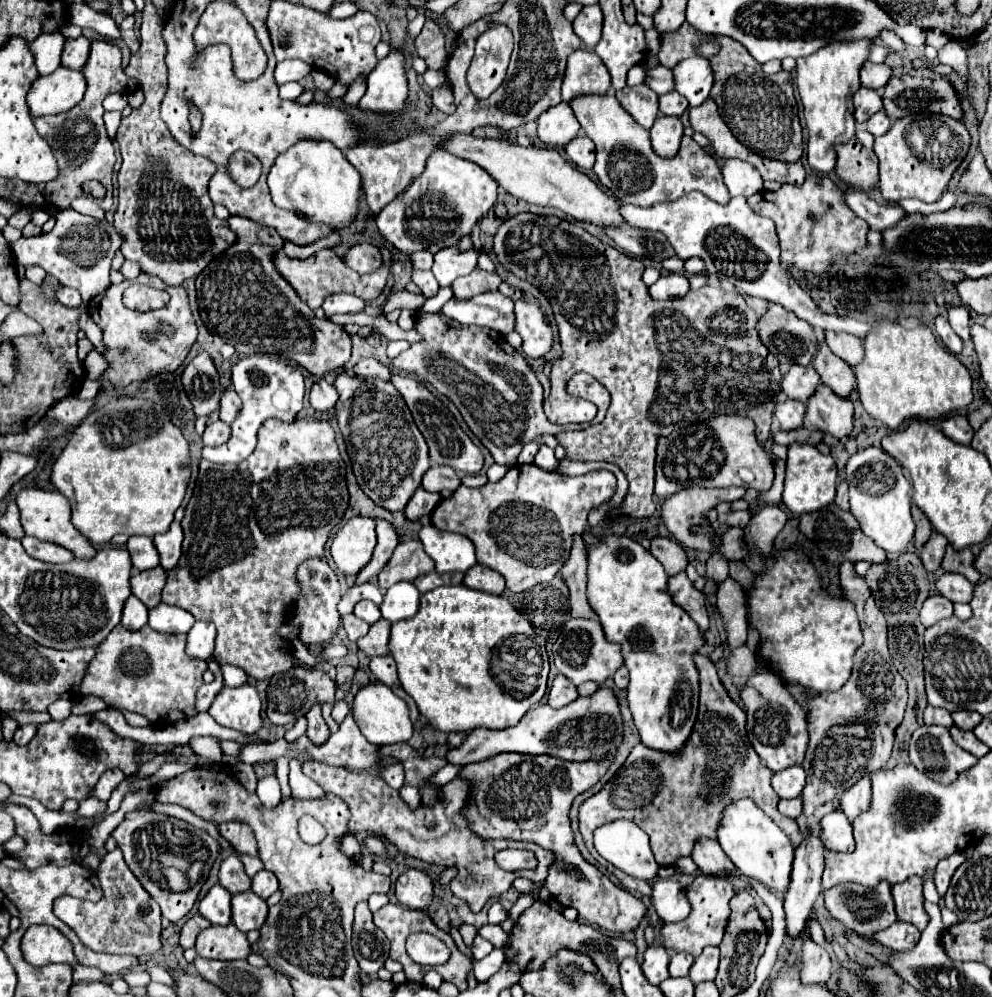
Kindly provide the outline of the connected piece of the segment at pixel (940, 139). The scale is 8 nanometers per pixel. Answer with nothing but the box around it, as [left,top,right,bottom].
[875,115,971,203]

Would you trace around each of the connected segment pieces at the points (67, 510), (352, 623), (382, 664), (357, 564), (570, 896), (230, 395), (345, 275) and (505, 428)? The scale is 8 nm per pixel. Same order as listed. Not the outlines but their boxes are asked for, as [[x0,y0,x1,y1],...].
[[17,487,95,559],[343,613,369,641],[369,655,419,721],[331,517,375,575],[459,753,645,933],[219,389,241,425],[275,249,389,311],[393,313,579,467]]

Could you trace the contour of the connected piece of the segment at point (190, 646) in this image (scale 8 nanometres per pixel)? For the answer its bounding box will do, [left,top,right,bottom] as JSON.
[187,621,215,659]

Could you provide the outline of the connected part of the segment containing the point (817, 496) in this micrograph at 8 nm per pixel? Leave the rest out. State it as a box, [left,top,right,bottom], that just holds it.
[783,443,837,515]

